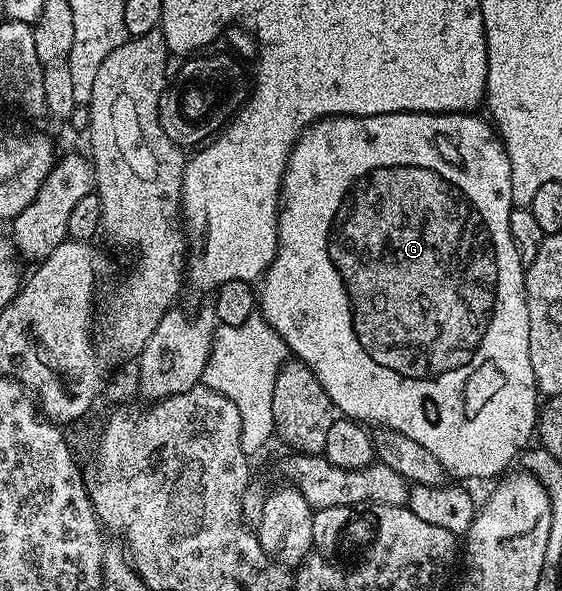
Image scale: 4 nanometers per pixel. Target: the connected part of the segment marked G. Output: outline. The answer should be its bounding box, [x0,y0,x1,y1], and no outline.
[257,112,541,480]

